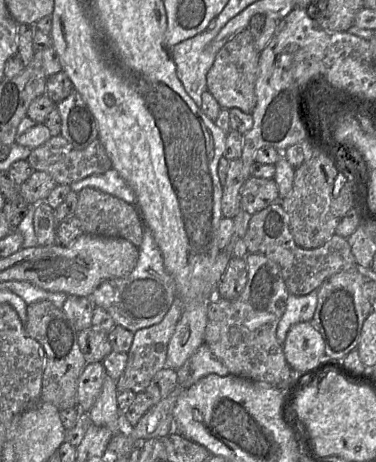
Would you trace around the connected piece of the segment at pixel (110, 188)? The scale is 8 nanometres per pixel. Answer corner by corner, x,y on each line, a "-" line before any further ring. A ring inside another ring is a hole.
114,168
109,169
103,174
86,177
69,186
77,194
83,188
91,187
137,207
137,199
133,190

